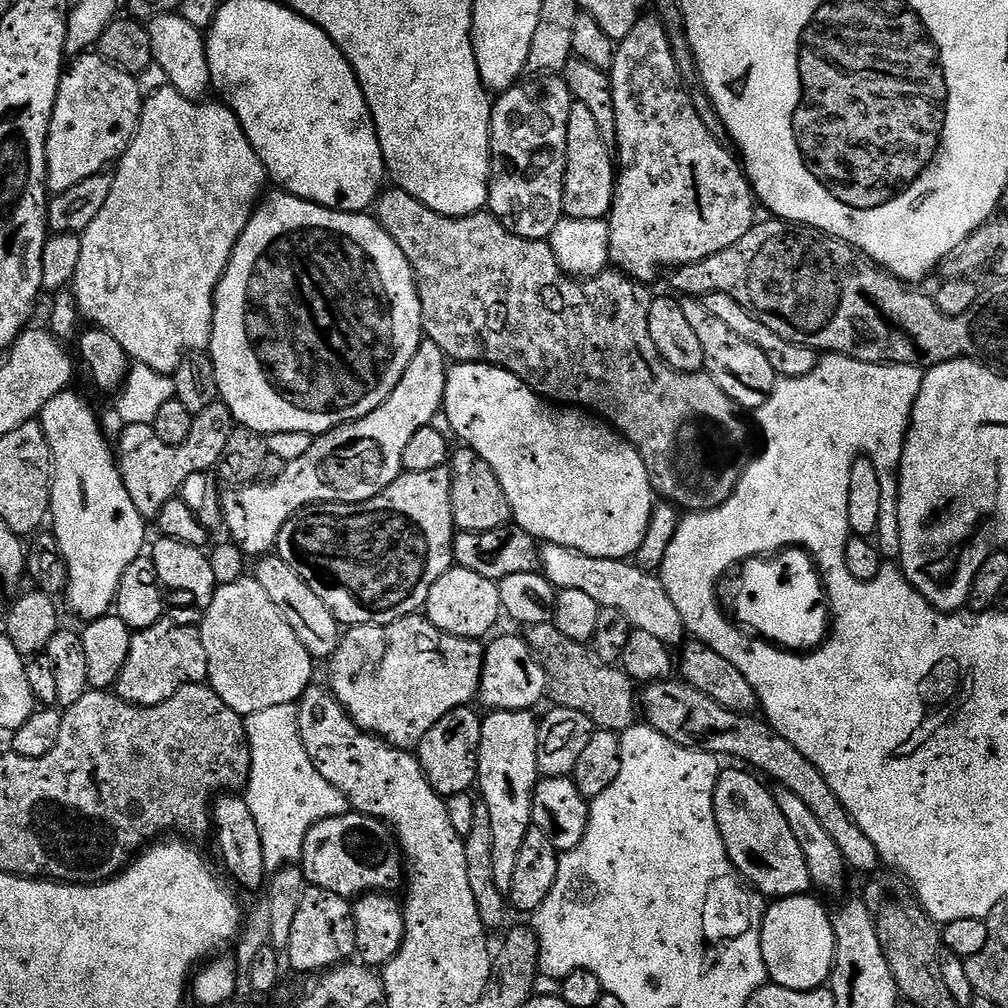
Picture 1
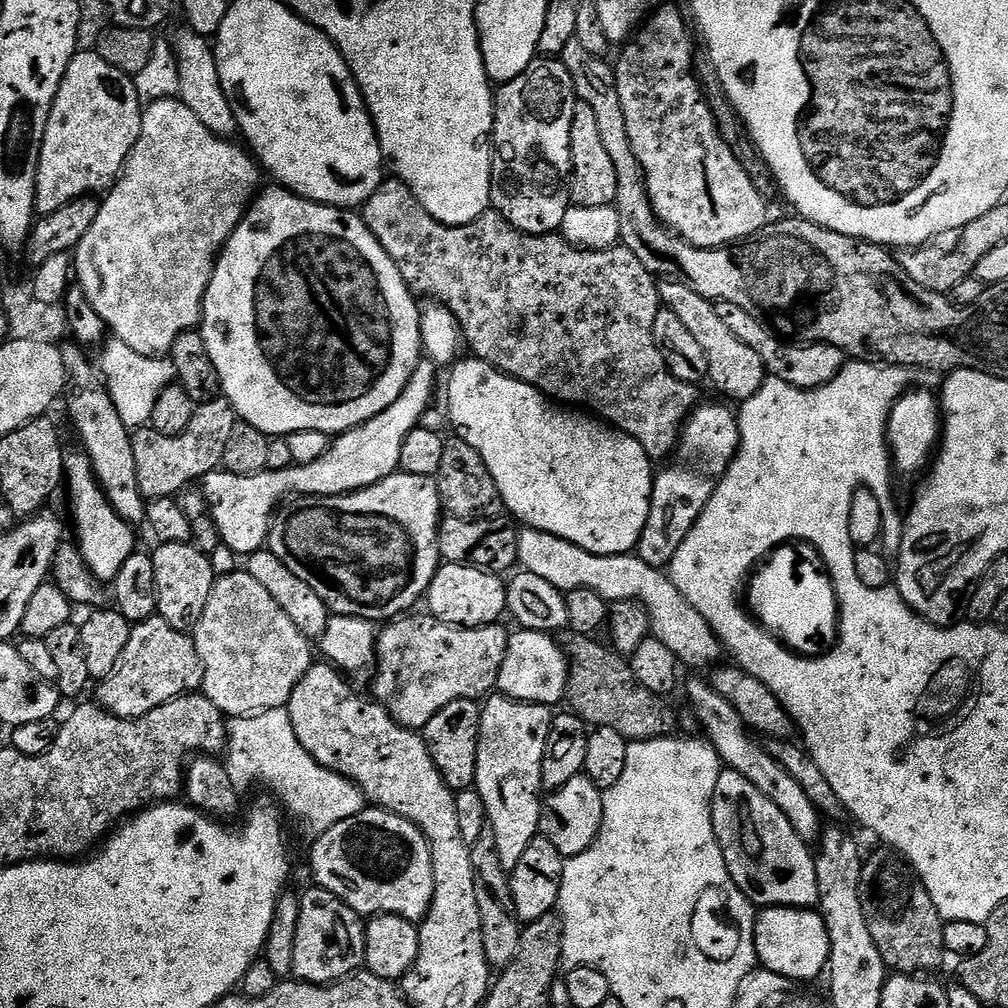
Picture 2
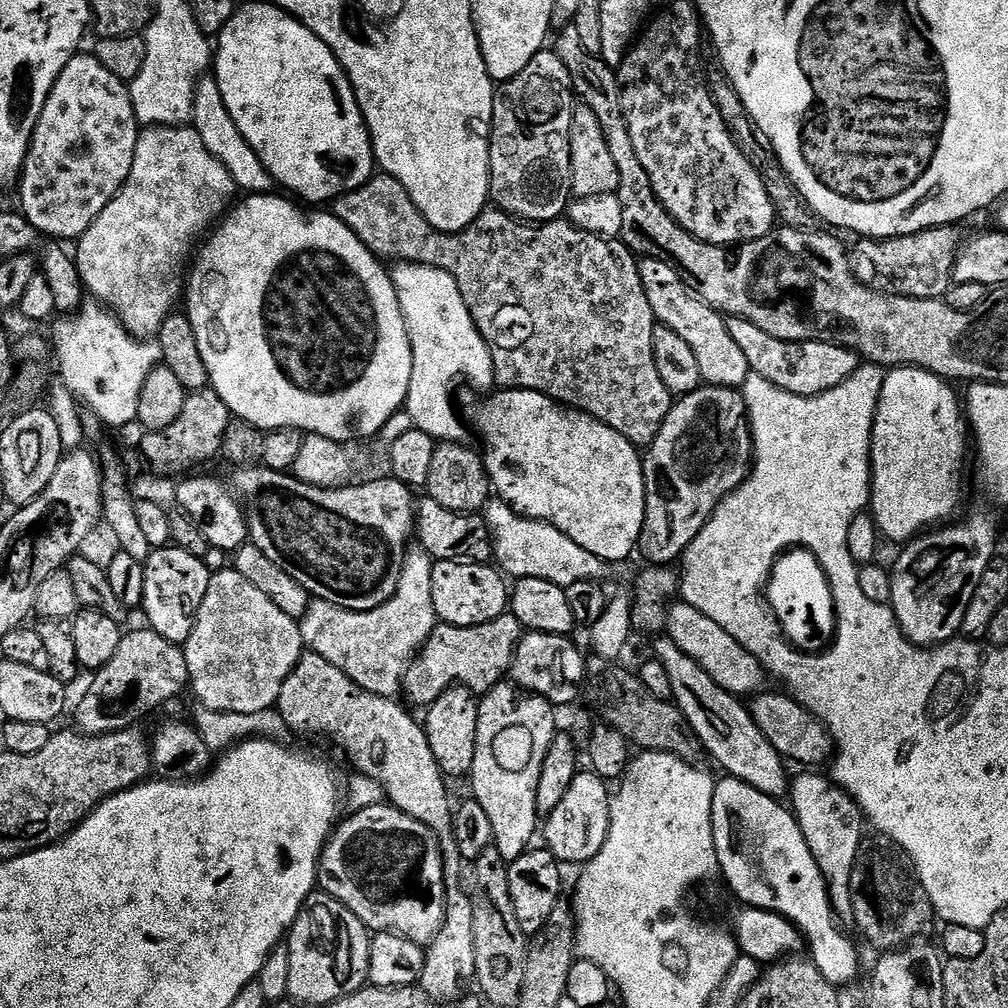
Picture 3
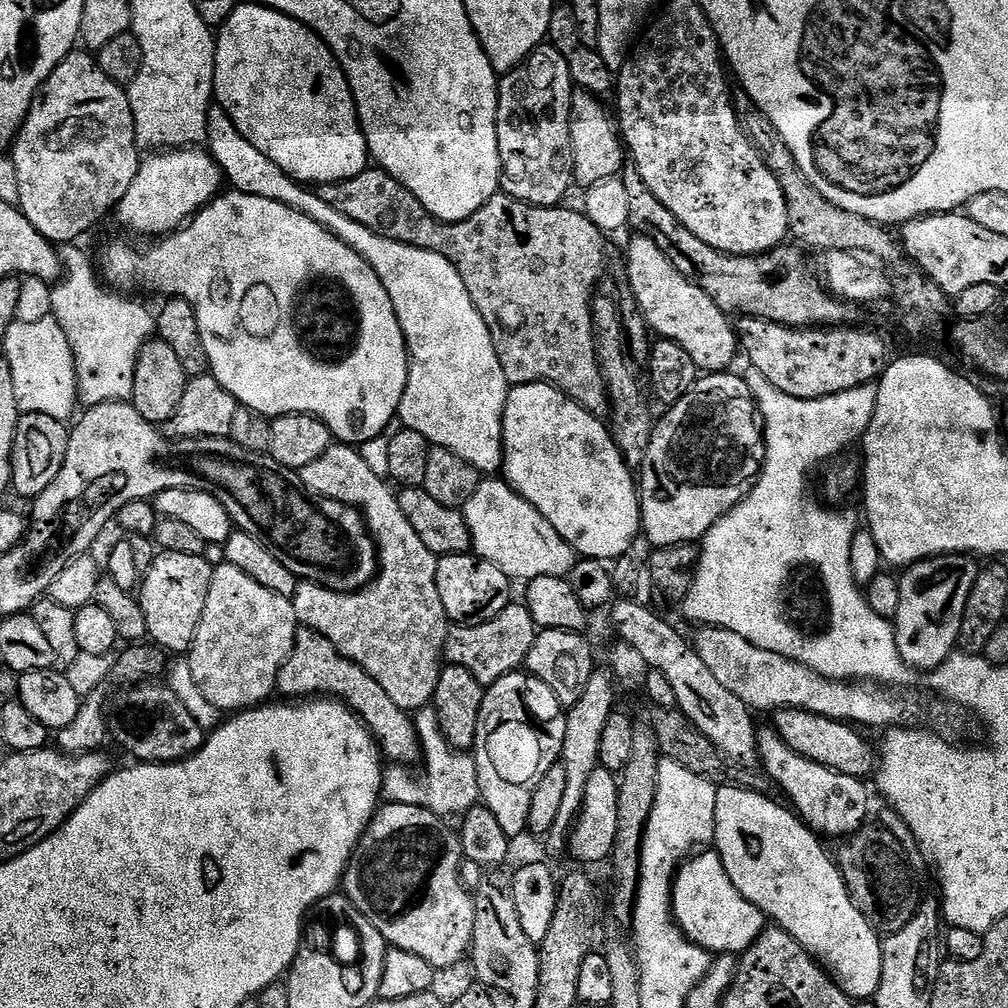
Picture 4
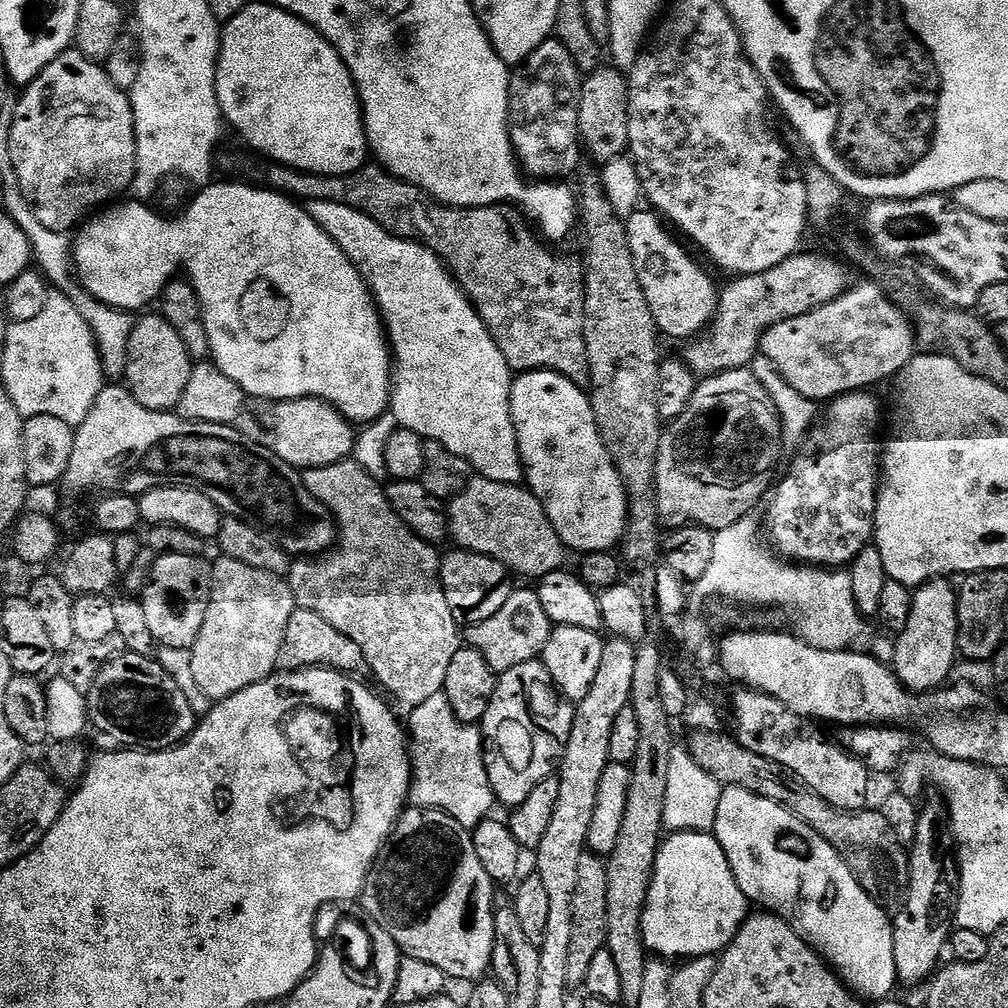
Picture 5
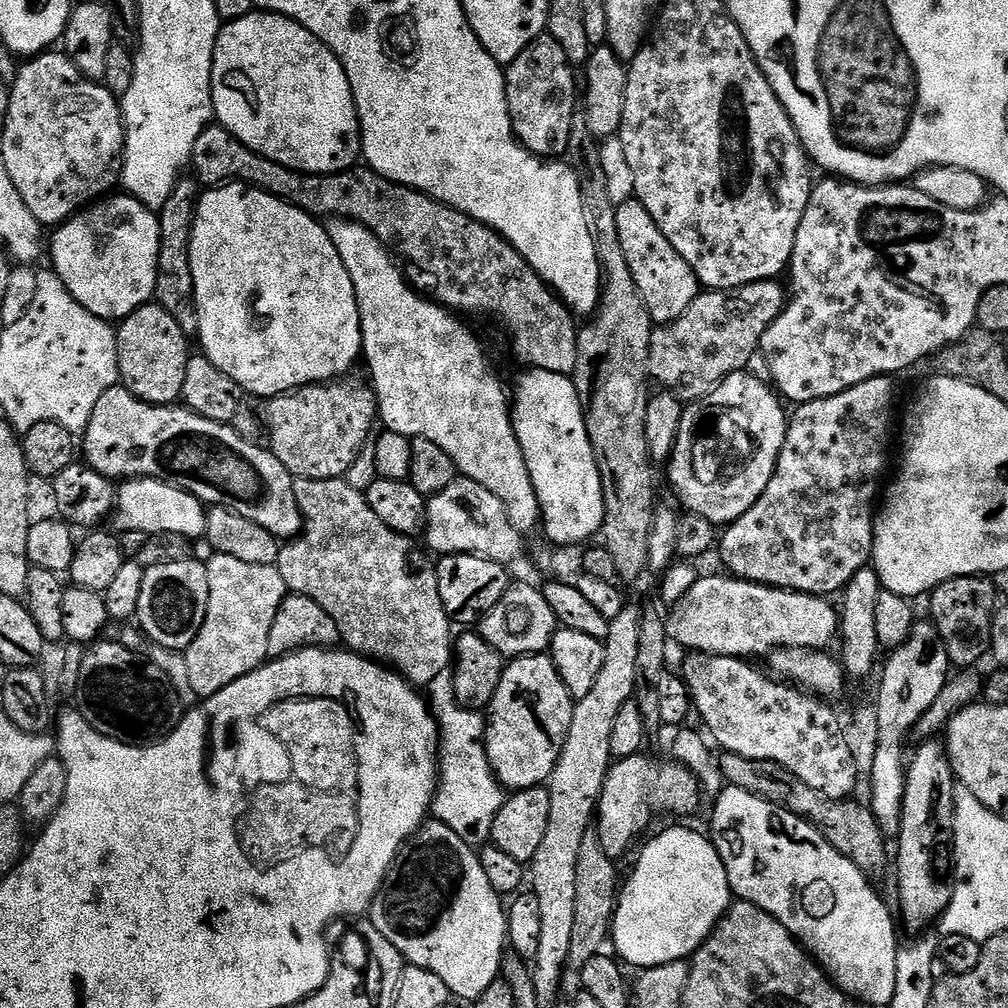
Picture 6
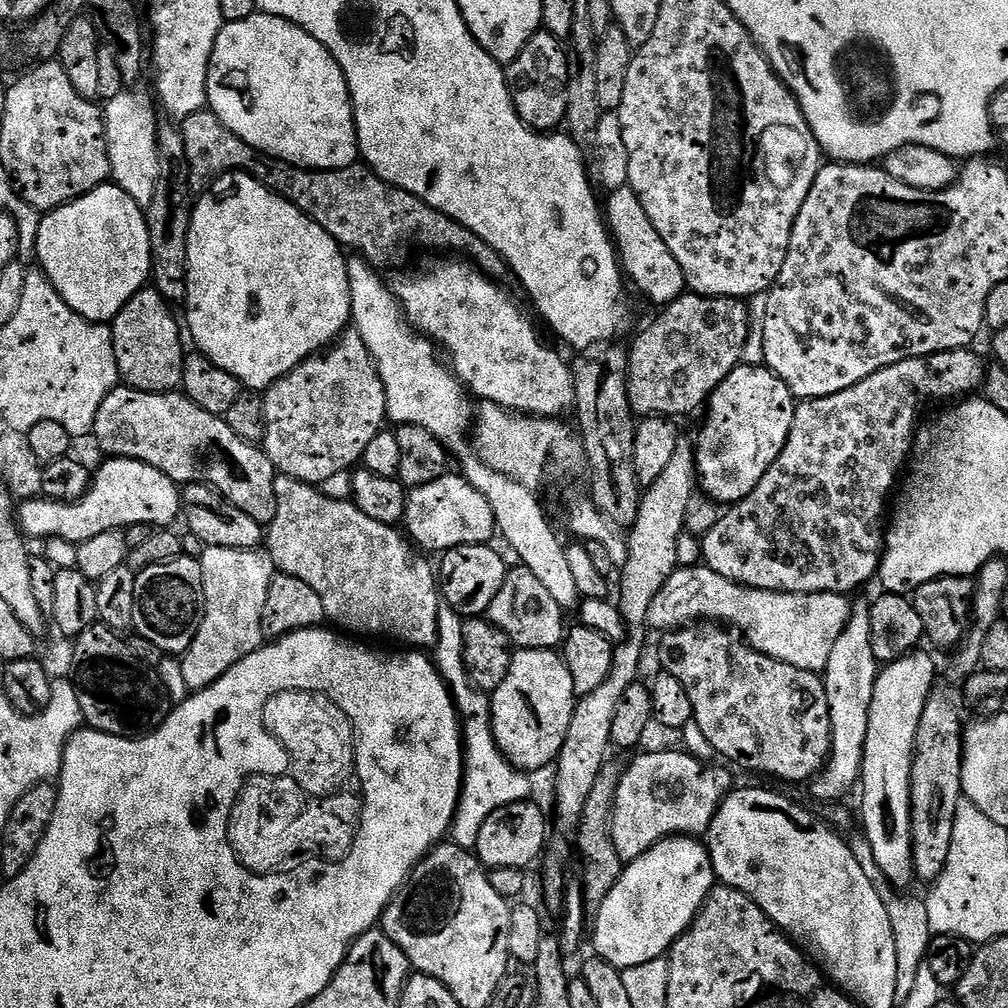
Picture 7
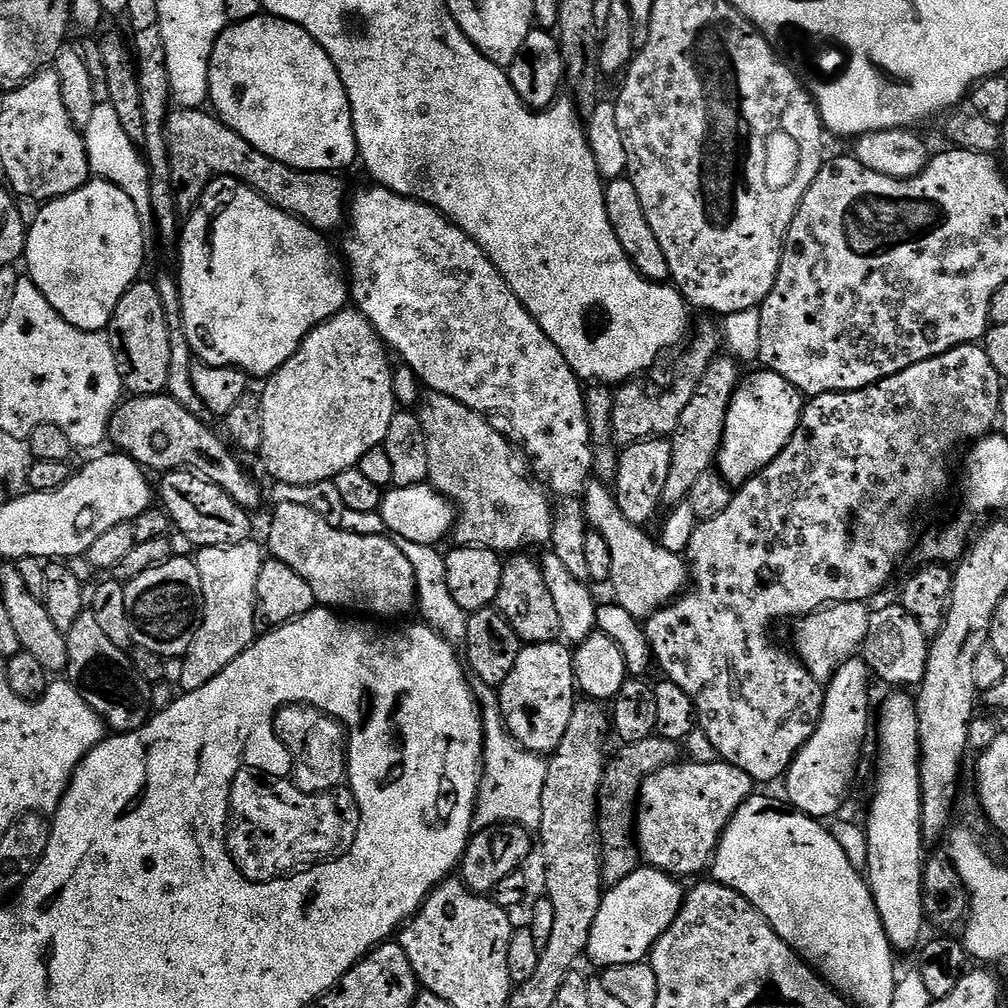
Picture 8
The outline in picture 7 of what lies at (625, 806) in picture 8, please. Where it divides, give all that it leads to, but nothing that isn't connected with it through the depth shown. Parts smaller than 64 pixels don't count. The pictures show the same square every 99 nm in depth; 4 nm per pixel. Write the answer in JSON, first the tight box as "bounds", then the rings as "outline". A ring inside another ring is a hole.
{"bounds":[574,763,626,914],"outline":[[[605,763],[598,774],[598,779],[590,790],[590,798],[586,798],[586,810],[582,810],[580,826],[574,836],[580,846],[580,860],[584,863],[584,884],[582,883],[584,906],[592,914],[600,909],[602,902],[606,902],[606,894],[614,890],[618,878],[626,867],[625,861],[620,859],[618,850],[614,850],[612,841],[612,807],[622,773],[621,765],[612,763]]]}

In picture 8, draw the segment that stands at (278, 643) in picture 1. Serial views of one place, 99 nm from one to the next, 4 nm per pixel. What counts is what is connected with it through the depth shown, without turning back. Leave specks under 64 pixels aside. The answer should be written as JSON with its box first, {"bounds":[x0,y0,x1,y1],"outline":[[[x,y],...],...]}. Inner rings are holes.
{"bounds":[180,538,266,692],"outline":[[[249,538],[243,544],[202,548],[195,553],[198,574],[202,578],[204,623],[201,624],[190,650],[184,653],[180,668],[180,684],[184,692],[206,686],[210,678],[222,674],[234,658],[241,656],[258,636],[256,627],[256,591],[258,576],[266,559],[263,547]]]}

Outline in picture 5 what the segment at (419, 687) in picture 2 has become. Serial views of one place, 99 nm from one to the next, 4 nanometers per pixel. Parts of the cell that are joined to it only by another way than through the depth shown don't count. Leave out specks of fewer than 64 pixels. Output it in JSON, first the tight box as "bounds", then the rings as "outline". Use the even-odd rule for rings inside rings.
{"bounds":[467,591,554,674],"outline":[[[513,591],[512,596],[494,614],[494,618],[486,618],[486,622],[471,625],[467,629],[467,647],[481,653],[492,668],[493,673],[499,674],[506,670],[514,670],[514,666],[522,666],[526,662],[537,659],[541,655],[544,641],[548,639],[554,625],[546,618],[541,610],[535,591]]]}

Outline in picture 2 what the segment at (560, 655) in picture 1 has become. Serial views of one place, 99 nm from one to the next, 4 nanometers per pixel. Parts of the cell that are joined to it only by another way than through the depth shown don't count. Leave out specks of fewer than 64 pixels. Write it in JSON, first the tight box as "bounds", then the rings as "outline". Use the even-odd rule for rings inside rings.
{"bounds":[566,631,668,742],"outline":[[[569,631],[568,648],[566,644],[566,657],[568,659],[568,690],[566,704],[571,711],[584,721],[585,725],[597,728],[613,728],[618,734],[625,736],[629,742],[633,740],[657,740],[665,735],[668,728],[668,712],[664,709],[665,701],[659,696],[650,694],[646,686],[637,684],[632,673],[631,663],[621,653],[611,647],[599,644],[599,639],[590,636],[580,636],[576,632]]]}

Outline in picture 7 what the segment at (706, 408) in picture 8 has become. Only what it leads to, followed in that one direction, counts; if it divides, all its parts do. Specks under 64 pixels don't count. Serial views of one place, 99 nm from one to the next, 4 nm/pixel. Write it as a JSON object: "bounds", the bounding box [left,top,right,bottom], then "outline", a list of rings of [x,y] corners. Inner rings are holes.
{"bounds":[554,442,698,834],"outline":[[[682,442],[674,450],[674,454],[670,457],[670,462],[666,465],[666,471],[662,473],[653,484],[647,485],[643,489],[640,497],[640,509],[638,510],[638,518],[632,523],[630,531],[627,533],[626,539],[628,542],[628,557],[626,562],[619,569],[620,572],[620,600],[618,599],[618,607],[622,618],[624,619],[624,627],[626,635],[619,644],[615,645],[612,649],[612,665],[610,666],[610,674],[606,678],[606,682],[602,682],[602,686],[598,686],[598,690],[594,690],[591,694],[579,697],[576,701],[576,709],[570,718],[570,730],[566,730],[566,742],[562,746],[560,756],[556,759],[554,771],[556,771],[556,820],[554,816],[554,824],[561,828],[564,832],[569,834],[575,833],[580,826],[580,819],[582,818],[582,810],[586,810],[586,798],[590,798],[590,790],[594,787],[594,782],[598,779],[598,774],[604,768],[606,761],[609,759],[608,748],[613,747],[612,735],[610,729],[614,726],[614,709],[618,707],[618,701],[626,695],[626,690],[629,686],[634,686],[641,679],[640,676],[640,663],[644,660],[644,643],[647,642],[648,636],[650,637],[650,629],[648,627],[648,615],[650,614],[650,606],[654,606],[654,598],[658,598],[658,594],[662,590],[662,586],[666,586],[666,582],[675,574],[678,567],[678,538],[685,535],[684,519],[686,518],[686,509],[690,503],[690,498],[697,495],[698,492],[698,477],[696,474],[696,449],[691,443]]]}

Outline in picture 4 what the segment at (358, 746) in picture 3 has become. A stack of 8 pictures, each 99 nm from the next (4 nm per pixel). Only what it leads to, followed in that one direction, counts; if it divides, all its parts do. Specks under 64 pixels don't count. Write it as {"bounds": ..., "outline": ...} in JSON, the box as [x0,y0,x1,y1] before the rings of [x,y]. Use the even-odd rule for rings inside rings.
{"bounds":[276,627,422,766],"outline":[[[301,627],[296,634],[296,644],[292,647],[292,652],[288,655],[288,661],[280,667],[280,673],[276,679],[276,692],[284,695],[284,698],[335,698],[337,701],[343,702],[348,700],[348,704],[353,708],[355,715],[363,721],[364,727],[374,737],[375,743],[378,745],[379,751],[385,757],[392,759],[391,763],[396,766],[412,766],[412,763],[419,761],[422,756],[419,734],[416,732],[416,725],[413,717],[407,711],[400,709],[386,696],[386,691],[378,686],[378,682],[374,680],[362,668],[344,657],[336,647],[328,641],[324,636],[320,636],[316,632],[312,632],[309,628]]]}

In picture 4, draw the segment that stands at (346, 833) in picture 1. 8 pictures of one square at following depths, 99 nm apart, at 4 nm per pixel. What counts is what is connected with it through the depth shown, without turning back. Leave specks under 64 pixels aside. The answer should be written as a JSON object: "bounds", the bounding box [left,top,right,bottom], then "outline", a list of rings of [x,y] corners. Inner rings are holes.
{"bounds":[342,803,475,970],"outline":[[[385,803],[377,807],[376,815],[360,835],[360,841],[356,843],[356,849],[348,860],[348,866],[344,870],[342,877],[342,892],[348,897],[348,901],[364,915],[373,926],[382,934],[385,945],[393,948],[401,948],[410,954],[418,954],[418,958],[426,958],[430,966],[437,970],[452,968],[460,959],[469,955],[472,946],[472,935],[475,930],[475,902],[471,891],[464,889],[464,884],[460,881],[460,864],[465,863],[464,851],[460,845],[459,835],[447,828],[445,821],[440,816],[432,813],[429,809],[424,809],[418,805],[404,805],[396,803]]]}

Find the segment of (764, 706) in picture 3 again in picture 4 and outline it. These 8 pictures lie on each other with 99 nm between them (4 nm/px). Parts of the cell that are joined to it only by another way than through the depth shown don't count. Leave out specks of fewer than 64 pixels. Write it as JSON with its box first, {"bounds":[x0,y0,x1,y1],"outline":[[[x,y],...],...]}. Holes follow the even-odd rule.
{"bounds":[771,708,878,778],"outline":[[[782,708],[771,718],[771,727],[776,729],[782,742],[786,742],[790,750],[802,754],[802,758],[810,758],[830,770],[838,770],[851,776],[868,778],[875,773],[878,763],[877,749],[874,744],[872,748],[871,742],[863,736],[865,733],[853,725],[842,720],[831,720],[804,709]]]}

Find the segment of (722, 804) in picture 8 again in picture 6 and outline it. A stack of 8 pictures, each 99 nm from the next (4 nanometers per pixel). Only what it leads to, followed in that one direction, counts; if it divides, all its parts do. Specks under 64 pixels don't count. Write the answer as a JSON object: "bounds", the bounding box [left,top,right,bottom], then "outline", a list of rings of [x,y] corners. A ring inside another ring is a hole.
{"bounds":[594,754,702,861],"outline":[[[641,754],[639,756],[627,756],[624,760],[616,760],[609,768],[608,777],[602,786],[600,803],[596,806],[594,831],[602,850],[612,860],[619,861],[620,856],[627,854],[628,847],[647,830],[648,823],[659,812],[669,812],[672,816],[688,816],[696,804],[696,799],[701,799],[702,785],[695,774],[679,762],[671,763],[659,764],[658,761],[651,760],[648,754]]]}

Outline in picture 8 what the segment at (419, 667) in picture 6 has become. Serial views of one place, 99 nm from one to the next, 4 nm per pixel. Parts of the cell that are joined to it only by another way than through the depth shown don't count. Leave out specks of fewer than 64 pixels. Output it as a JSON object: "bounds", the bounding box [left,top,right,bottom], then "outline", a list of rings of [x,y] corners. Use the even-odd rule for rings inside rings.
{"bounds":[267,503,417,620],"outline":[[[277,503],[274,509],[276,513],[268,524],[267,551],[310,582],[317,605],[345,608],[348,614],[365,612],[368,618],[385,616],[388,620],[417,607],[414,566],[395,539],[347,532],[346,527],[331,524],[302,505]]]}

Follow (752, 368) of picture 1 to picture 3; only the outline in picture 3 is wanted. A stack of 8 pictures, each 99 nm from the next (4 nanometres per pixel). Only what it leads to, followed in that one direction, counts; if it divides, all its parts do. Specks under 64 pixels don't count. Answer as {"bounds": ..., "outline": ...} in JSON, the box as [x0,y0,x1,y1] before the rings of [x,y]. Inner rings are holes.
{"bounds":[639,258,750,389],"outline":[[[644,258],[639,261],[639,265],[642,286],[646,286],[646,298],[650,298],[650,310],[654,310],[659,323],[674,330],[689,343],[698,357],[701,381],[713,388],[743,389],[750,369],[746,354],[734,342],[727,319],[699,296],[689,292],[680,275],[666,262]]]}

